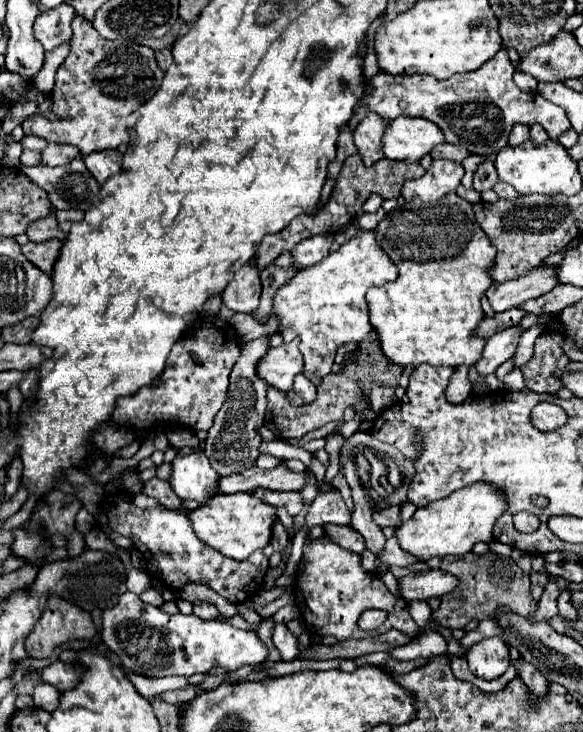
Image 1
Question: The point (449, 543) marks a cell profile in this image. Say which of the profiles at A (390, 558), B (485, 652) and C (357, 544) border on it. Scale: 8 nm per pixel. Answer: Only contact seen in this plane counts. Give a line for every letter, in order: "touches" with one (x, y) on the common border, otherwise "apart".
A: touches (403, 549)
B: apart
C: apart

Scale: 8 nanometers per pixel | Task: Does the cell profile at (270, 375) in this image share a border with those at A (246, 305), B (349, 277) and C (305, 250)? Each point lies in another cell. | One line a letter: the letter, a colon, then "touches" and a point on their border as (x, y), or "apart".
A: apart
B: touches (299, 351)
C: apart

